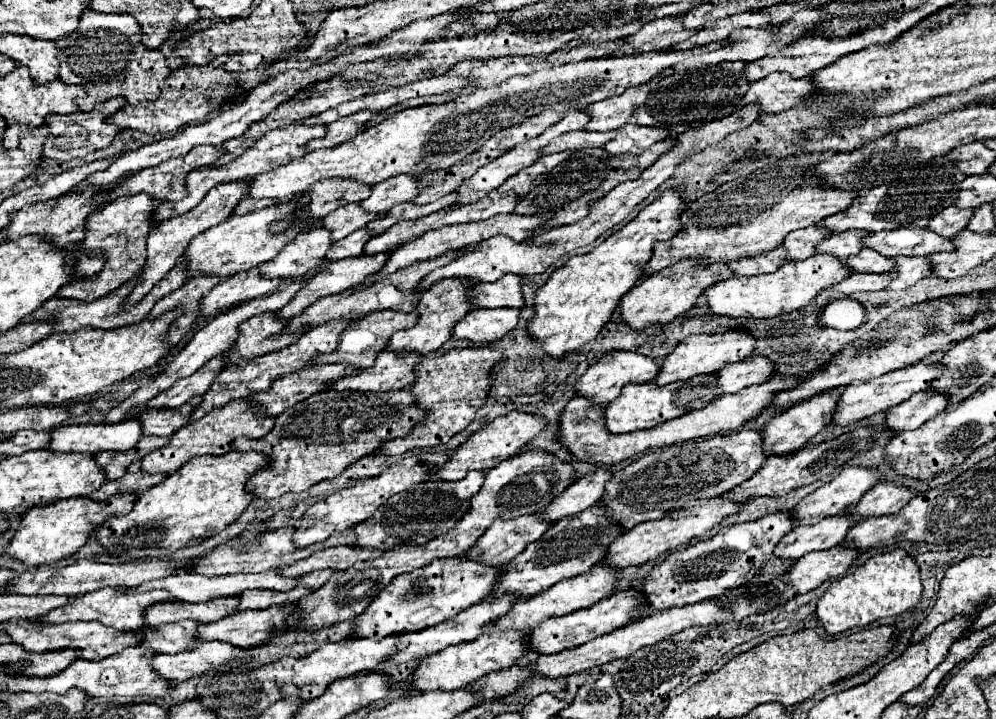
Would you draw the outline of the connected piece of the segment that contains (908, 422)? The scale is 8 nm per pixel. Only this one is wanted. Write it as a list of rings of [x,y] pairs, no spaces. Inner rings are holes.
[[[918,392],[910,400],[890,408],[886,412],[886,426],[892,432],[904,432],[904,430],[916,430],[930,418],[934,418],[940,410],[948,406],[948,398],[938,392]]]

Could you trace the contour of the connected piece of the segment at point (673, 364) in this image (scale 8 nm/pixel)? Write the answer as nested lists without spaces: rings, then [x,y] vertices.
[[[724,332],[724,334],[698,334],[698,336],[688,336],[684,338],[662,362],[656,378],[652,380],[658,386],[666,386],[678,380],[688,380],[698,374],[716,374],[720,368],[726,364],[744,360],[746,356],[752,354],[756,344],[756,338],[750,336],[748,332]]]

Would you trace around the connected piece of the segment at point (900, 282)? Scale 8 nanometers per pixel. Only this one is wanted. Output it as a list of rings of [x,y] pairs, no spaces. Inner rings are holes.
[[[894,258],[898,264],[898,270],[892,272],[892,290],[906,290],[914,286],[918,280],[928,278],[932,274],[932,262],[928,258]]]

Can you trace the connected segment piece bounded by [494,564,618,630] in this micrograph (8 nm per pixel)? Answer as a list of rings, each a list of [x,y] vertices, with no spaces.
[[[596,564],[586,574],[580,574],[580,576],[570,578],[570,580],[562,580],[562,582],[554,584],[552,588],[548,588],[546,592],[540,592],[540,594],[536,594],[532,598],[520,600],[506,614],[502,614],[494,624],[498,628],[504,628],[504,630],[526,630],[526,628],[534,628],[534,626],[542,624],[546,618],[566,616],[566,614],[572,614],[576,610],[588,608],[588,606],[592,606],[592,604],[596,604],[602,598],[608,598],[612,594],[614,584],[616,584],[616,576],[618,576],[616,568]]]

